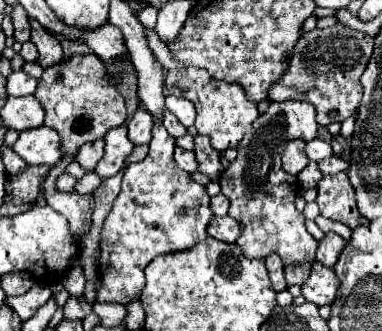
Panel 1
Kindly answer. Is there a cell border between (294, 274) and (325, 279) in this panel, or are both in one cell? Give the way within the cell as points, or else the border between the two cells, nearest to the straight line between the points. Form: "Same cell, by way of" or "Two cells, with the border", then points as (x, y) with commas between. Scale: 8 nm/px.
Two cells, with the border (301, 286), (307, 281), (307, 278), (311, 275), (312, 263)

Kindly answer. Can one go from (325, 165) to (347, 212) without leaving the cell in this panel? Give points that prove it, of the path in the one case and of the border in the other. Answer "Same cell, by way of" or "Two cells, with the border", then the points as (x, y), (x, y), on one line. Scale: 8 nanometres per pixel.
Two cells, with the border (324, 175), (335, 175), (340, 174), (341, 172), (347, 172)

